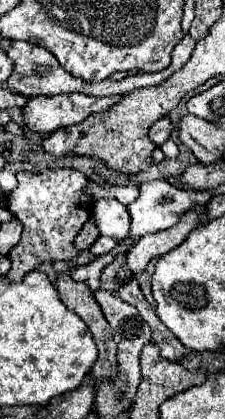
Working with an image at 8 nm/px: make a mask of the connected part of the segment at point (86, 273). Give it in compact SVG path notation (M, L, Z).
M121 241L111 253L107 253L107 255L103 255L103 257L97 257L93 263L89 263L89 265L85 265L85 267L73 269L73 271L71 271L71 277L73 277L75 281L87 283L87 287L89 287L91 291L97 291L97 289L99 289L99 275L101 275L101 269L103 269L107 263L111 263L117 253L123 253L129 243L131 243L131 241Z

